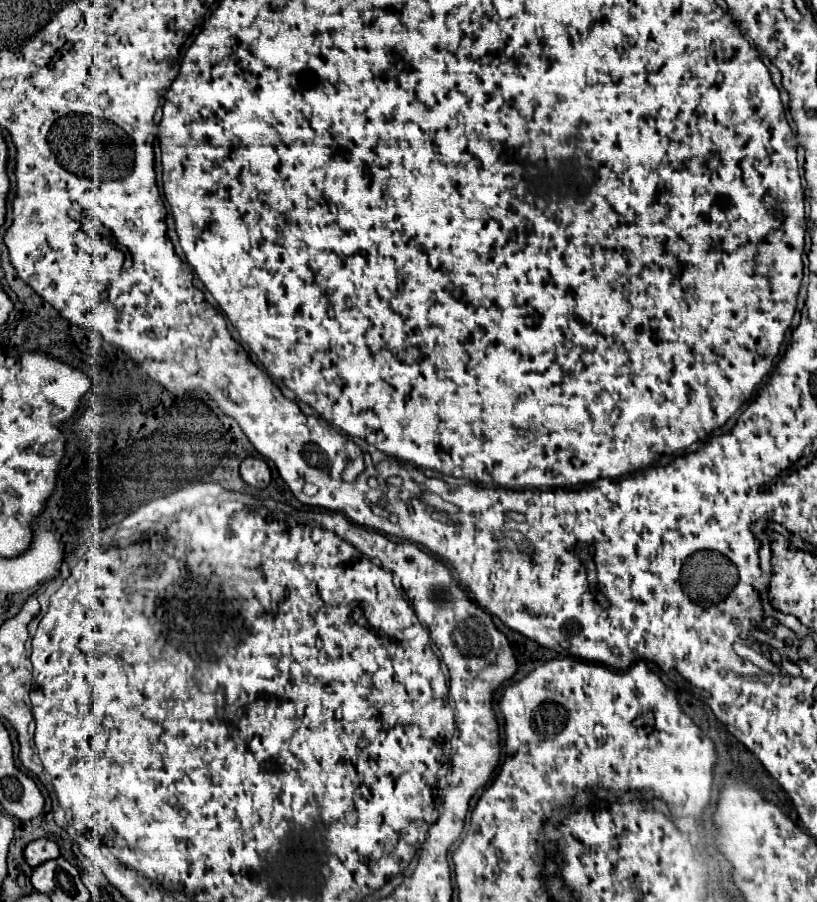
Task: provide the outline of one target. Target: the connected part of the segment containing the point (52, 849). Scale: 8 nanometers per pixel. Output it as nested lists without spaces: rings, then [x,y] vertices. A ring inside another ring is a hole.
[[[36,840],[36,842],[30,842],[24,850],[24,858],[26,862],[36,868],[48,860],[54,860],[56,856],[60,856],[60,848],[56,846],[56,842],[52,840]]]

